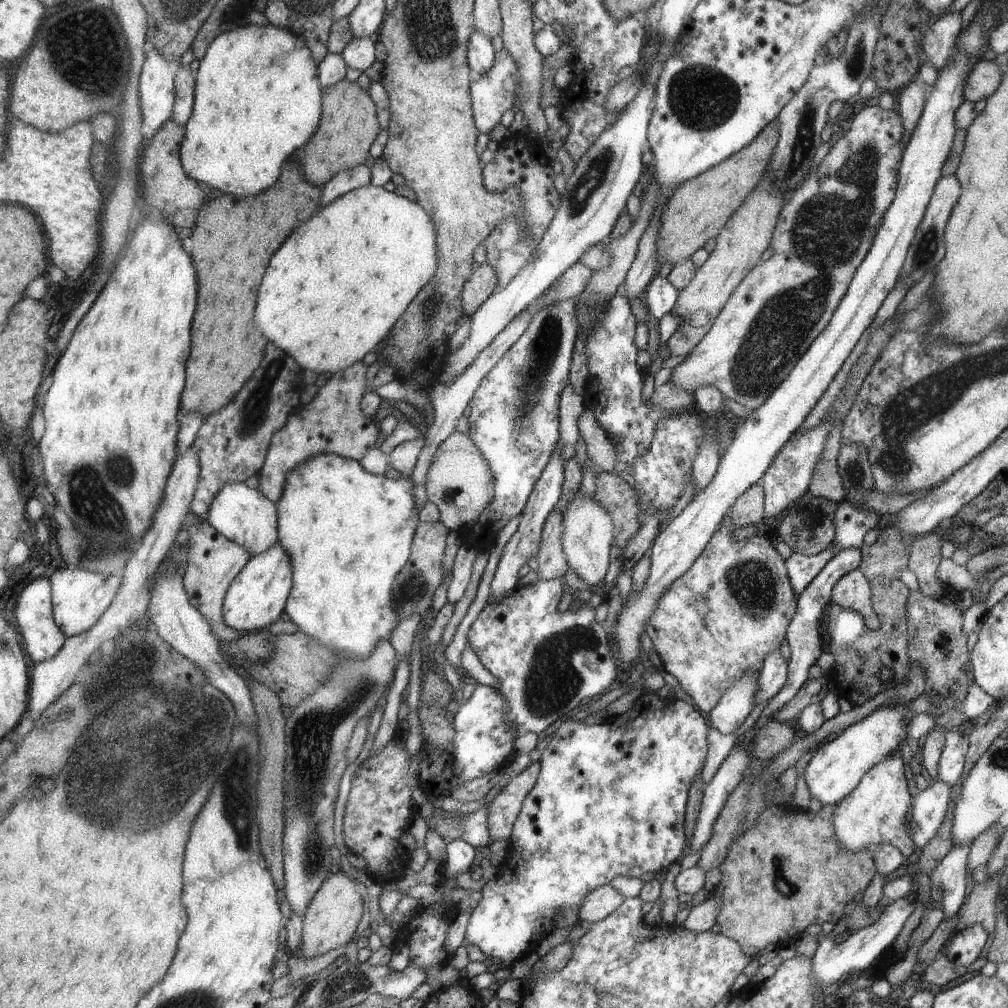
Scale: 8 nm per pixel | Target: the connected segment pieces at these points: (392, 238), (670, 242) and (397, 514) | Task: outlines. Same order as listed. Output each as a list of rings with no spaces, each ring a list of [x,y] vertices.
[[[371,184],[350,190],[324,207],[320,206],[310,219],[290,232],[283,242],[283,248],[279,248],[275,256],[271,256],[271,268],[267,268],[267,276],[263,276],[263,284],[259,286],[259,304],[255,304],[255,324],[269,340],[273,340],[275,346],[283,348],[283,352],[287,352],[300,369],[311,370],[317,375],[324,372],[333,374],[342,371],[351,363],[366,360],[372,356],[376,344],[391,331],[393,322],[402,316],[415,294],[433,276],[437,264],[435,252],[436,232],[433,228],[433,221],[416,201],[409,201],[394,191],[387,191],[383,187]]]
[[[775,118],[745,147],[705,172],[687,179],[671,193],[660,216],[657,244],[659,266],[662,260],[669,260],[675,264],[689,258],[709,238],[717,236],[722,227],[729,222],[730,216],[763,177],[770,156],[778,144],[779,129],[780,122]]]
[[[319,453],[307,457],[303,462],[296,464],[285,476],[283,490],[279,498],[273,503],[277,506],[277,531],[278,543],[289,554],[293,574],[293,586],[290,588],[289,598],[284,607],[288,620],[297,625],[299,631],[308,637],[317,639],[322,645],[337,650],[344,657],[364,659],[374,650],[375,644],[383,639],[388,640],[389,633],[399,622],[393,610],[391,600],[391,585],[395,574],[401,570],[408,559],[411,538],[413,538],[416,524],[418,523],[419,508],[414,504],[413,490],[415,484],[410,477],[399,476],[398,480],[387,479],[371,474],[359,464],[359,461],[348,459],[336,454]]]

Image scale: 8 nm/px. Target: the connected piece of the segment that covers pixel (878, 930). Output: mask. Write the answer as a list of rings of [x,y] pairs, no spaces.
[[[912,889],[905,896],[890,901],[889,906],[885,905],[885,910],[881,912],[881,916],[877,917],[875,922],[851,932],[844,942],[835,943],[829,937],[829,933],[821,938],[812,957],[812,977],[816,982],[816,991],[818,993],[821,990],[827,992],[828,988],[833,987],[843,974],[850,973],[854,969],[863,972],[863,968],[871,966],[871,962],[874,962],[873,958],[877,959],[894,941],[903,922],[913,912],[915,902],[916,889]]]

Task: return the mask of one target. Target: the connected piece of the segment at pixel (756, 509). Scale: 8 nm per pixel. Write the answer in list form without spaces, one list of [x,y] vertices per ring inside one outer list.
[[[753,483],[734,500],[727,516],[736,528],[749,524],[755,526],[755,522],[764,516],[763,491],[759,483]]]

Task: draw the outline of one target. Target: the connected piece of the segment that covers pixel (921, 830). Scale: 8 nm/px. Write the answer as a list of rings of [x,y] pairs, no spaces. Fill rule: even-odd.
[[[939,780],[933,781],[933,784],[927,785],[923,791],[918,792],[911,807],[911,820],[917,824],[917,829],[910,836],[911,840],[914,841],[915,848],[921,848],[940,827],[946,813],[946,806],[950,801],[951,792],[950,786],[945,784],[945,781]]]

